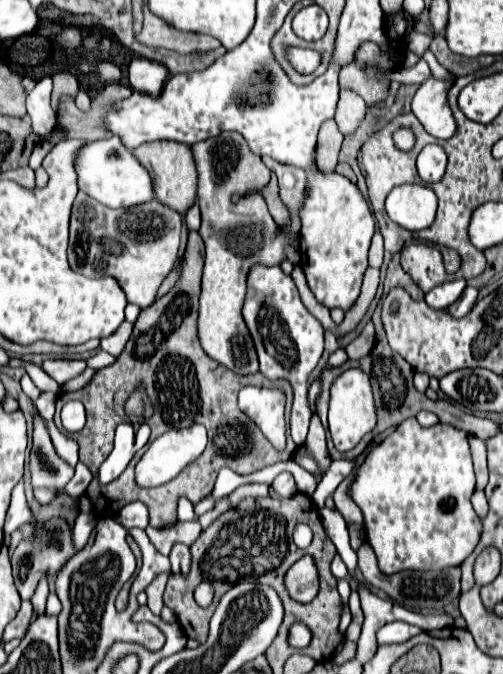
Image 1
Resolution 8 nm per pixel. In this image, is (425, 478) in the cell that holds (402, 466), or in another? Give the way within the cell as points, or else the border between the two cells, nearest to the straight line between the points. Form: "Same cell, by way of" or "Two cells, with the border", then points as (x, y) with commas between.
Same cell, by way of (421, 461)

